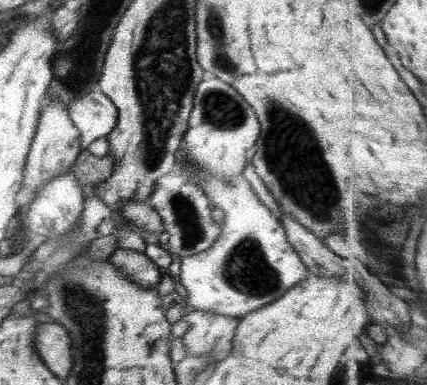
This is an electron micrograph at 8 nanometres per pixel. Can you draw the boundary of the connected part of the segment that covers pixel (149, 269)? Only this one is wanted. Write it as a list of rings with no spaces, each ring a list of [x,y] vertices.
[[[119,248],[109,257],[112,265],[117,270],[124,272],[135,282],[135,285],[157,290],[162,270],[144,252]]]

